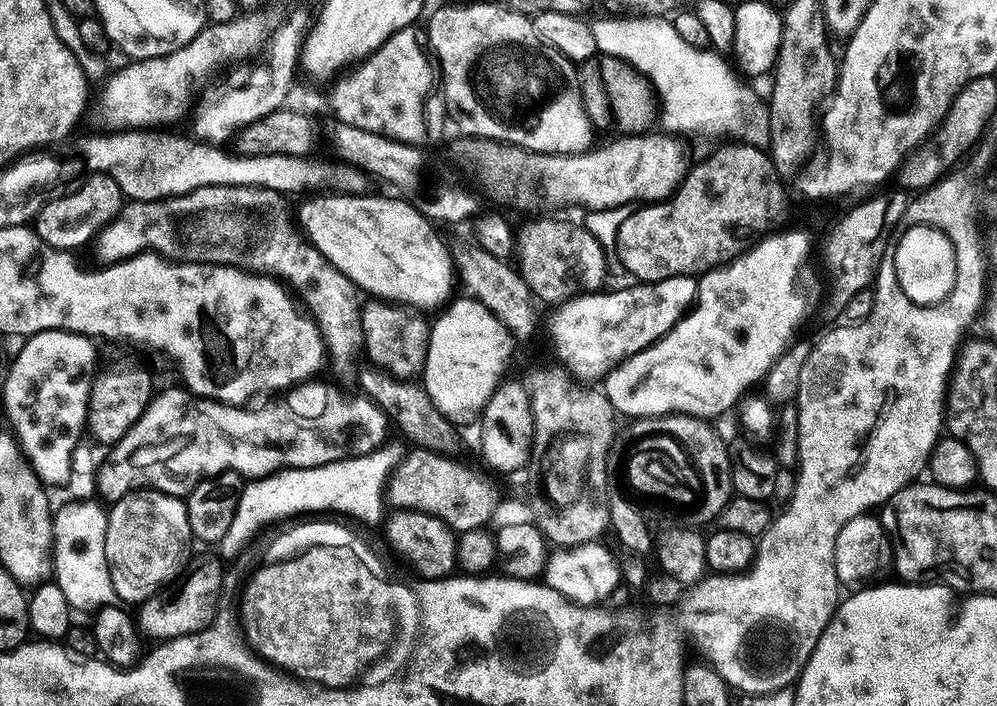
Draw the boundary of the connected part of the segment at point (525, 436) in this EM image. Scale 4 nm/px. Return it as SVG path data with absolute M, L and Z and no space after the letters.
M505 379L479 417L480 452L492 468L500 472L516 472L525 467L531 458L531 439L534 438L534 418L531 416L531 394L527 383L519 384Z

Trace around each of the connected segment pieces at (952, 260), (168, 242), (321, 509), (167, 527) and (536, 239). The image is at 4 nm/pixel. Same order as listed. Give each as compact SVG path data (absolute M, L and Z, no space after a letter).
M928 225L910 228L899 235L897 242L892 250L895 254L895 274L906 296L918 305L934 305L944 301L957 277L957 258L953 243L940 229Z
M206 186L185 196L172 196L169 200L133 200L125 203L120 215L96 237L94 249L104 262L129 260L139 252L151 250L169 260L179 260L186 264L233 264L236 268L261 272L263 276L275 276L298 293L299 299L306 305L308 315L320 327L330 357L330 368L344 380L351 376L353 379L358 372L356 359L360 354L362 356L364 343L360 317L362 300L359 300L361 297L358 289L350 282L350 278L346 278L346 274L342 274L342 270L332 265L313 244L306 242L294 223L293 213L292 216L288 213L288 204L284 200L287 199L279 192L250 186Z
M388 440L370 456L354 456L326 466L281 468L269 476L253 479L247 485L246 492L249 497L256 496L260 520L264 524L276 524L279 520L288 520L291 516L303 517L305 514L339 514L379 525L386 516L384 508L388 478L406 450L403 448L405 445L400 444Z
M142 488L128 492L113 503L108 508L106 562L108 579L114 582L114 590L120 601L128 606L139 606L161 589L167 589L173 582L179 581L193 559L192 544L194 545L194 537L190 530L188 506L181 497L171 496L153 488Z
M532 220L515 233L515 257L520 258L518 271L526 286L541 305L555 306L585 292L599 292L605 287L604 279L610 276L609 257L598 238L587 231L583 223L571 224L568 220Z

